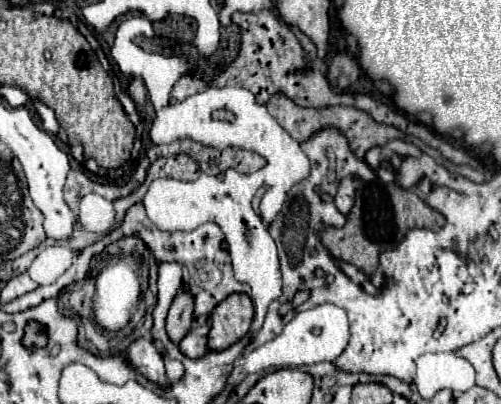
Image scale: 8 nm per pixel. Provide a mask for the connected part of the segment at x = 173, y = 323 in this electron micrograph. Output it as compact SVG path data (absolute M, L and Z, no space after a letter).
M183 289L173 299L173 305L171 305L169 315L167 315L167 335L169 335L169 339L173 343L179 343L189 333L193 323L195 323L193 297Z

